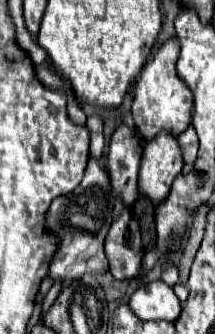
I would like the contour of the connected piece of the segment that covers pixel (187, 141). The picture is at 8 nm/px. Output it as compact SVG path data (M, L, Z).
M188 127L180 137L178 137L180 149L182 149L182 159L186 165L192 165L196 161L196 153L198 153L198 135L194 133L192 127Z

